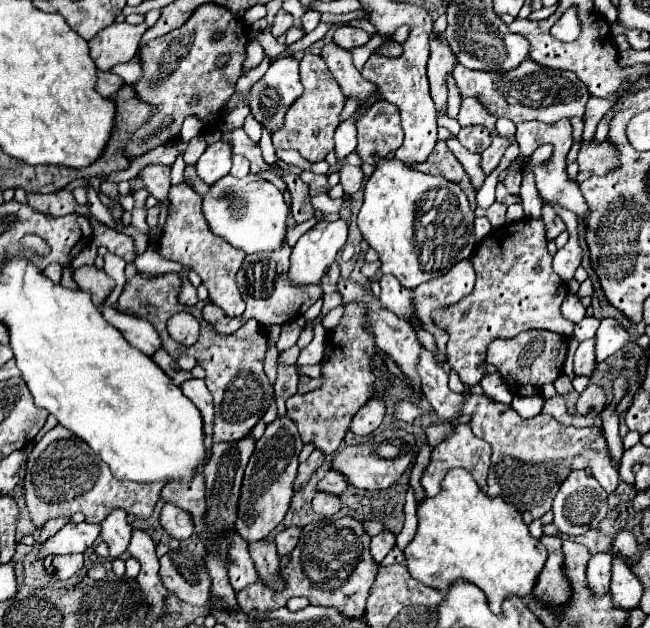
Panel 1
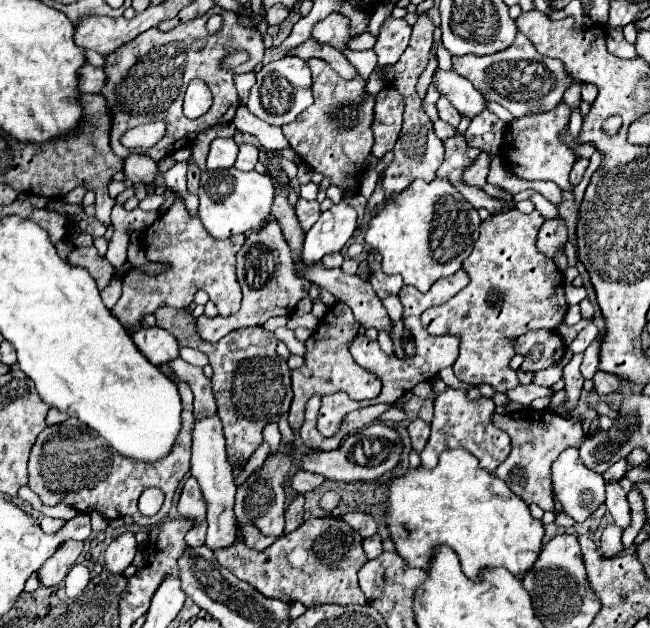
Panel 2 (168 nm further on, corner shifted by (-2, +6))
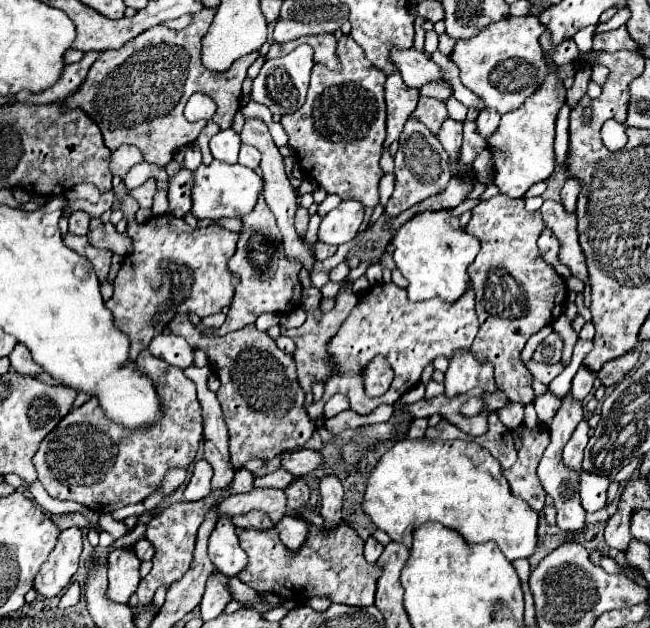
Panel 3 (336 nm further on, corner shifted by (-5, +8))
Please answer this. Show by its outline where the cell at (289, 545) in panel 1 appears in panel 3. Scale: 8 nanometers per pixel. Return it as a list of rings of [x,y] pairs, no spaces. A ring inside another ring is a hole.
[[[296,478],[296,482],[290,482],[284,492],[288,496],[288,508],[290,508],[292,516],[296,516],[294,512],[298,508],[302,508],[304,504],[308,504],[308,498],[310,498],[310,488],[308,488],[306,480],[304,478]]]

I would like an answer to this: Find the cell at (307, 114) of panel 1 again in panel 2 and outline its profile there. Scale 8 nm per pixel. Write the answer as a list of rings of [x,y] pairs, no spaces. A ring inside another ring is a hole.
[[[323,60],[307,62],[313,74],[313,106],[301,112],[291,124],[283,126],[283,134],[289,140],[291,148],[301,154],[301,160],[323,176],[331,178],[331,184],[343,190],[343,196],[349,198],[357,192],[361,182],[363,160],[369,156],[373,146],[373,104],[375,96],[365,94],[365,80],[361,76],[353,80],[343,80],[325,64]],[[343,130],[343,138],[341,136]]]

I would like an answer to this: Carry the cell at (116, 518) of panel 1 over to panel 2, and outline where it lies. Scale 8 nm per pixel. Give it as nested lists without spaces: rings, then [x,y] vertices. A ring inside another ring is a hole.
[[[125,532],[119,538],[115,538],[107,550],[105,550],[105,566],[115,572],[115,574],[123,574],[123,570],[133,562],[137,550],[137,542],[135,542],[135,534],[133,532]]]

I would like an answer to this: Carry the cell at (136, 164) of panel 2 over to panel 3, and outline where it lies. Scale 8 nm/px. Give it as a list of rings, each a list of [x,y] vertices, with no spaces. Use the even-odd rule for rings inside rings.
[[[120,146],[110,156],[110,172],[124,178],[124,174],[138,162],[142,162],[142,154],[136,146]]]

